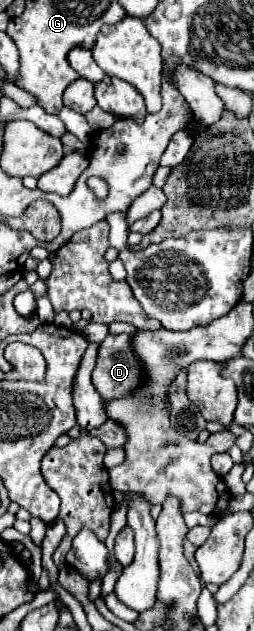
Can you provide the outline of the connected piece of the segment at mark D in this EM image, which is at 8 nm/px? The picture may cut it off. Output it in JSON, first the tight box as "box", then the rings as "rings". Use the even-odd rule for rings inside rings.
{"box":[92,334,148,400],"rings":[[[108,334],[100,344],[92,382],[104,400],[132,396],[148,384],[148,376],[132,348],[128,334]]]}

